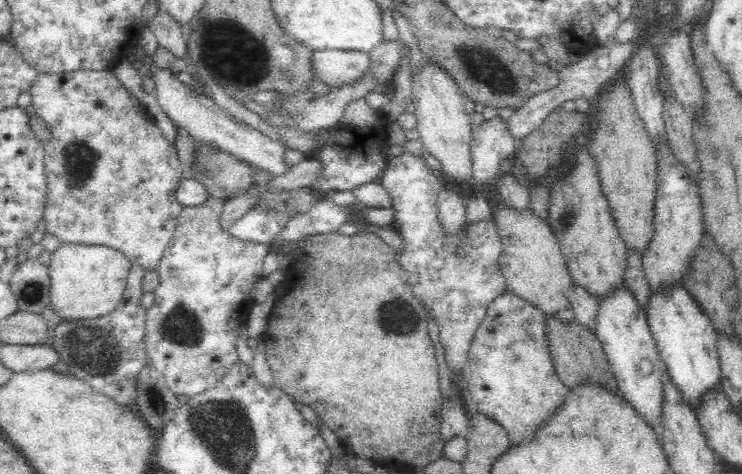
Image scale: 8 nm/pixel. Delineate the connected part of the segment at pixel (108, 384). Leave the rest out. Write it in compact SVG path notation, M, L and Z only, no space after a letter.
M131 264L120 304L110 314L80 320L61 321L49 332L59 360L69 366L68 374L87 382L96 392L109 396L122 406L136 407L136 380L145 366L151 364L146 353L146 309L142 307L143 281L147 271Z

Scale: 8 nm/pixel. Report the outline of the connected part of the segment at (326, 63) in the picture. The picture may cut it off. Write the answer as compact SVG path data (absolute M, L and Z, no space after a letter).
M358 49L312 51L310 67L315 80L329 87L346 86L368 72L370 55Z

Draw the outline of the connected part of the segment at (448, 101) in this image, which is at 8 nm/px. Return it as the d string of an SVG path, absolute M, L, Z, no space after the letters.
M428 62L412 76L412 100L420 140L425 153L435 157L442 172L448 178L459 180L460 184L468 184L473 180L472 159L470 156L470 140L472 126L470 115L464 109L464 94L456 81L437 64Z

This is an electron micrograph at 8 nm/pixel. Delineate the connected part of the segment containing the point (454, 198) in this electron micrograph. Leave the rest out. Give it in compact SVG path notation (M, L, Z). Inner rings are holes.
M442 186L438 194L438 221L444 227L446 235L456 235L467 224L465 222L465 199L460 198L454 188Z

